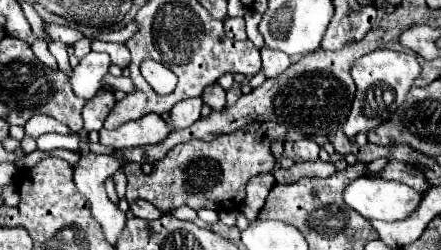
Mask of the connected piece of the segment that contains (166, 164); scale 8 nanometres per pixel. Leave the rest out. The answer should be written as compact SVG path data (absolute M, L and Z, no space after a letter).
M251 123L235 133L219 135L213 141L181 143L153 165L151 175L145 175L139 163L127 163L123 167L127 175L127 199L147 199L161 213L171 213L183 205L189 205L195 211L221 211L225 207L237 209L243 205L247 181L273 171L275 157L271 153L271 139L283 139L285 133L287 129L279 123Z

